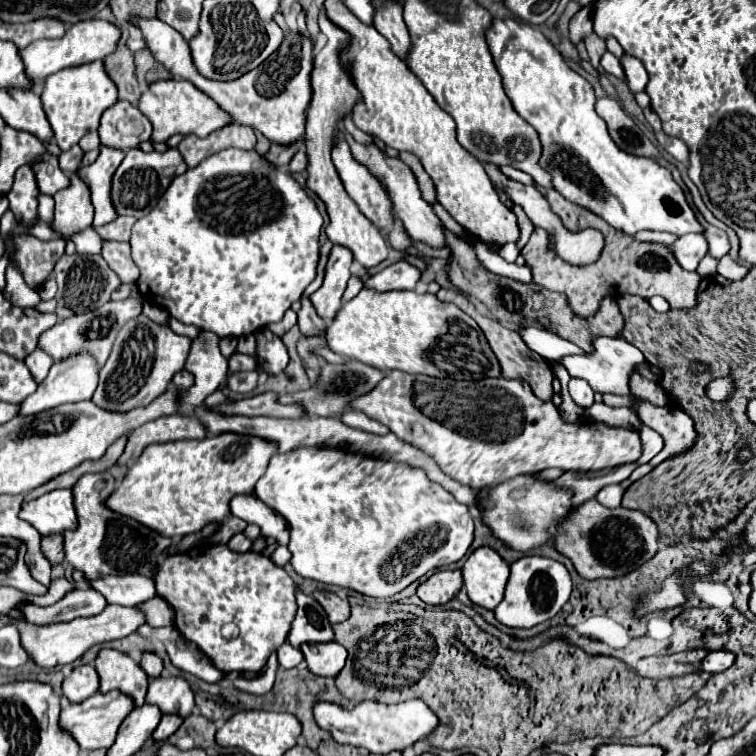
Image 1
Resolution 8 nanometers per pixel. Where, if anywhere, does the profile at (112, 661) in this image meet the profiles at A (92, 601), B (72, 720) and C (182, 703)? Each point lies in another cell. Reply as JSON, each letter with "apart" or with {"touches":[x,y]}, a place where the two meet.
{"A":"apart","B":{"touches":[122,693]},"C":{"touches":[147,690]}}

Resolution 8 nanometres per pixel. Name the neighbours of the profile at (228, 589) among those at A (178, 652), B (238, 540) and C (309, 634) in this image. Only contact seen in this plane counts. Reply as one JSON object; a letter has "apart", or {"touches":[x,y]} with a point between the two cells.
{"A":{"touches":[198,647]},"B":{"touches":[237,551]},"C":{"touches":[293,617]}}

